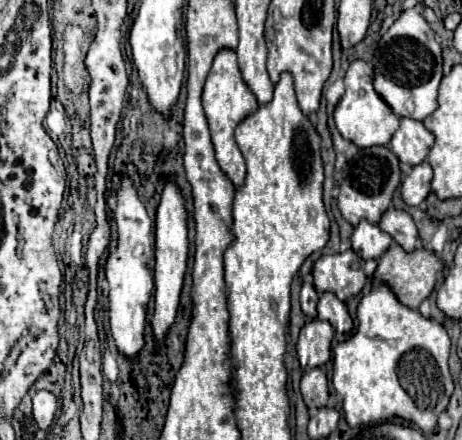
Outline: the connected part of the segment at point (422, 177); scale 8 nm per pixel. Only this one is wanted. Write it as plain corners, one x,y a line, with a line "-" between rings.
422,162
412,168
412,172
402,182
402,200
408,206
418,206
426,200
430,192
430,180
432,180
432,168
428,162

